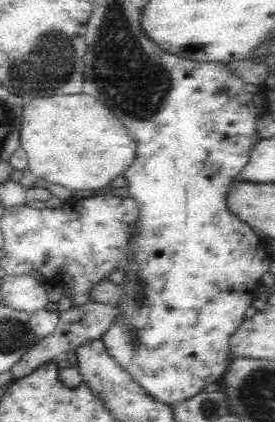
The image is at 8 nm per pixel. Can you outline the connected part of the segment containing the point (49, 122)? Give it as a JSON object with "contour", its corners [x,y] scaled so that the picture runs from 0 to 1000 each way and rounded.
{"contour":[[[196,220],[87,237],[69,348],[95,360],[98,398],[124,415],[265,453],[393,448],[400,424],[433,417],[491,370],[491,339],[458,299],[320,220]]]}

